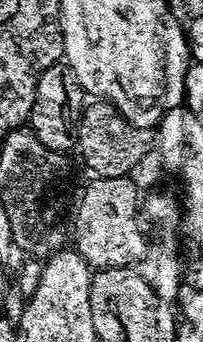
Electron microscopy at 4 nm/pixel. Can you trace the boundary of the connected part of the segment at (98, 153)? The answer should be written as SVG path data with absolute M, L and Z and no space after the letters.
M98 99L86 103L81 109L81 118L77 122L76 151L81 151L81 160L93 171L94 177L106 176L119 178L130 175L140 165L147 151L147 140L144 140L142 129L134 126L108 100Z

